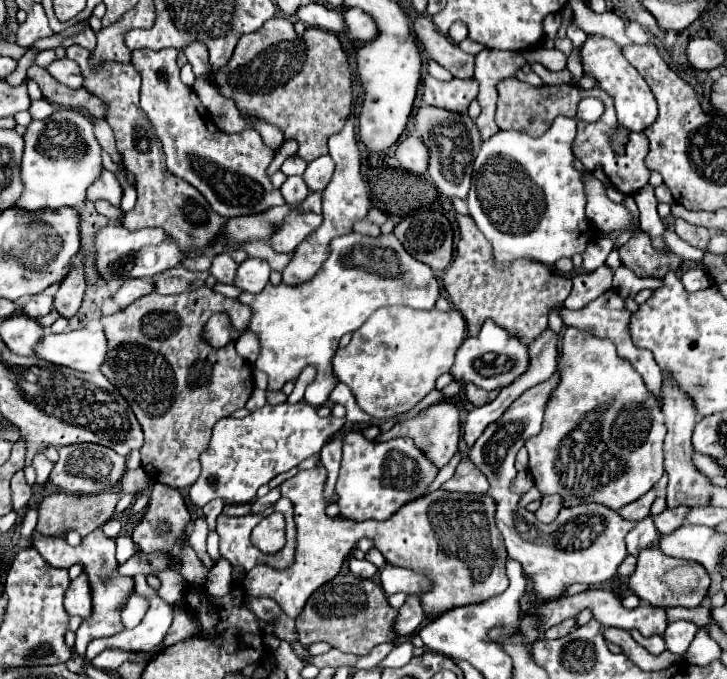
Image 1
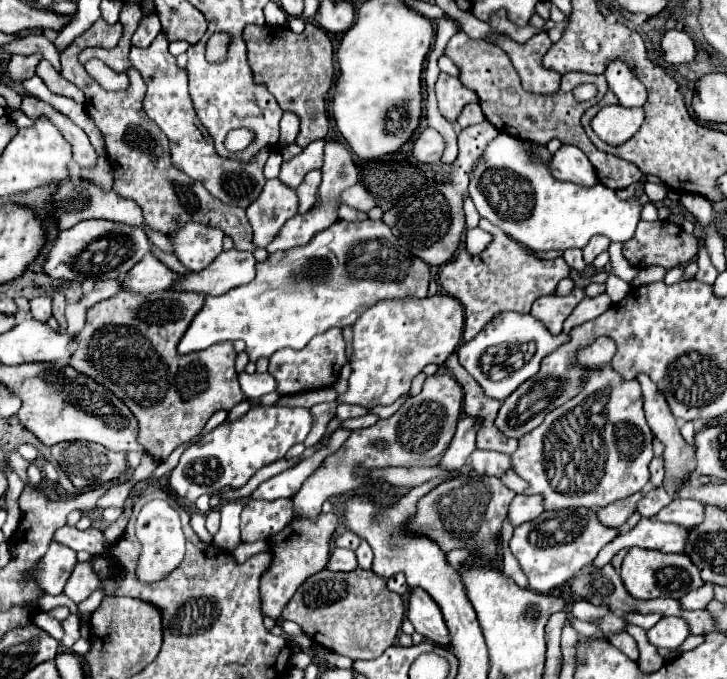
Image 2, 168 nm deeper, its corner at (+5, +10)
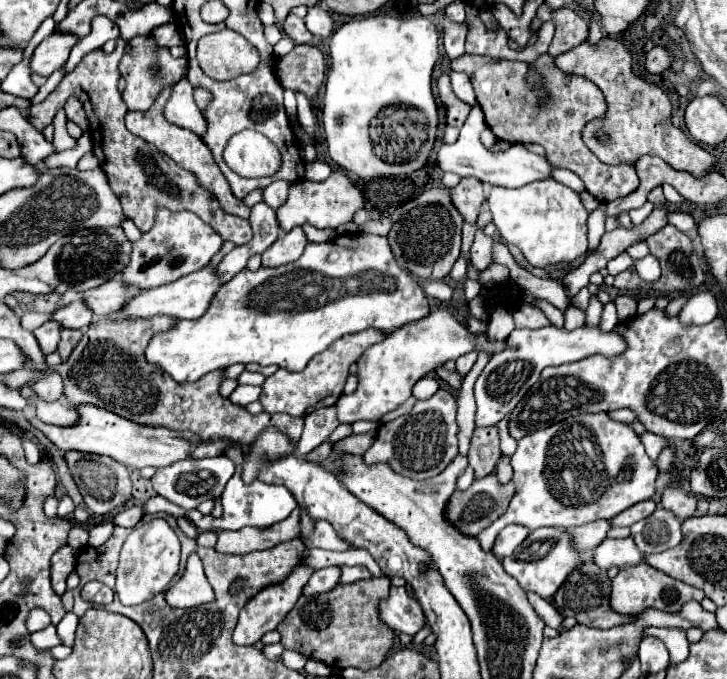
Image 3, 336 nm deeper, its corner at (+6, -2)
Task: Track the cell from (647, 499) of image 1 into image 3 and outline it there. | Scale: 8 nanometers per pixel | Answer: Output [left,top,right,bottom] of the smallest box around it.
[567,520,611,552]

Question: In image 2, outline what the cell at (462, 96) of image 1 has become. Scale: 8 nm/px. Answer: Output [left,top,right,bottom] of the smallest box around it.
[436,72,478,122]

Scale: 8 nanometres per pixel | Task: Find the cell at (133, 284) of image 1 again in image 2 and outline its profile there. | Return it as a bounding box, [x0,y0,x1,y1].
[80,280,122,308]

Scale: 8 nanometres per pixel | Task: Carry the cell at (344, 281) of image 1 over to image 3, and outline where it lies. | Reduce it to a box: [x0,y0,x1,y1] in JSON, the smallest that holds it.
[145,234,429,382]

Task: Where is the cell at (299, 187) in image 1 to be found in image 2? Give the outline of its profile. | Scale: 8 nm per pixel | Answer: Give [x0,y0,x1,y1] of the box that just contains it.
[246,178,298,248]

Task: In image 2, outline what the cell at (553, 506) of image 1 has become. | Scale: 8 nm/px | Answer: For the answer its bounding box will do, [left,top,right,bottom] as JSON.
[508,494,544,528]

